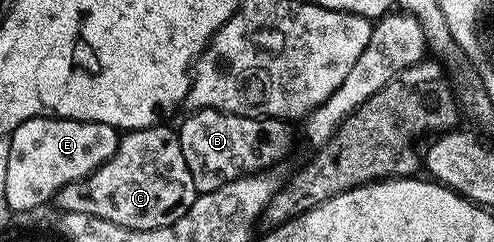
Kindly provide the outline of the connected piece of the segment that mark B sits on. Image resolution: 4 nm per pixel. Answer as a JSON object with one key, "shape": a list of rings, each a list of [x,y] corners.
{"shape":[[[200,108],[187,115],[191,116],[184,118],[177,131],[196,193],[212,192],[243,176],[274,169],[274,164],[281,163],[291,152],[290,123],[282,119],[238,116],[212,108]]]}

